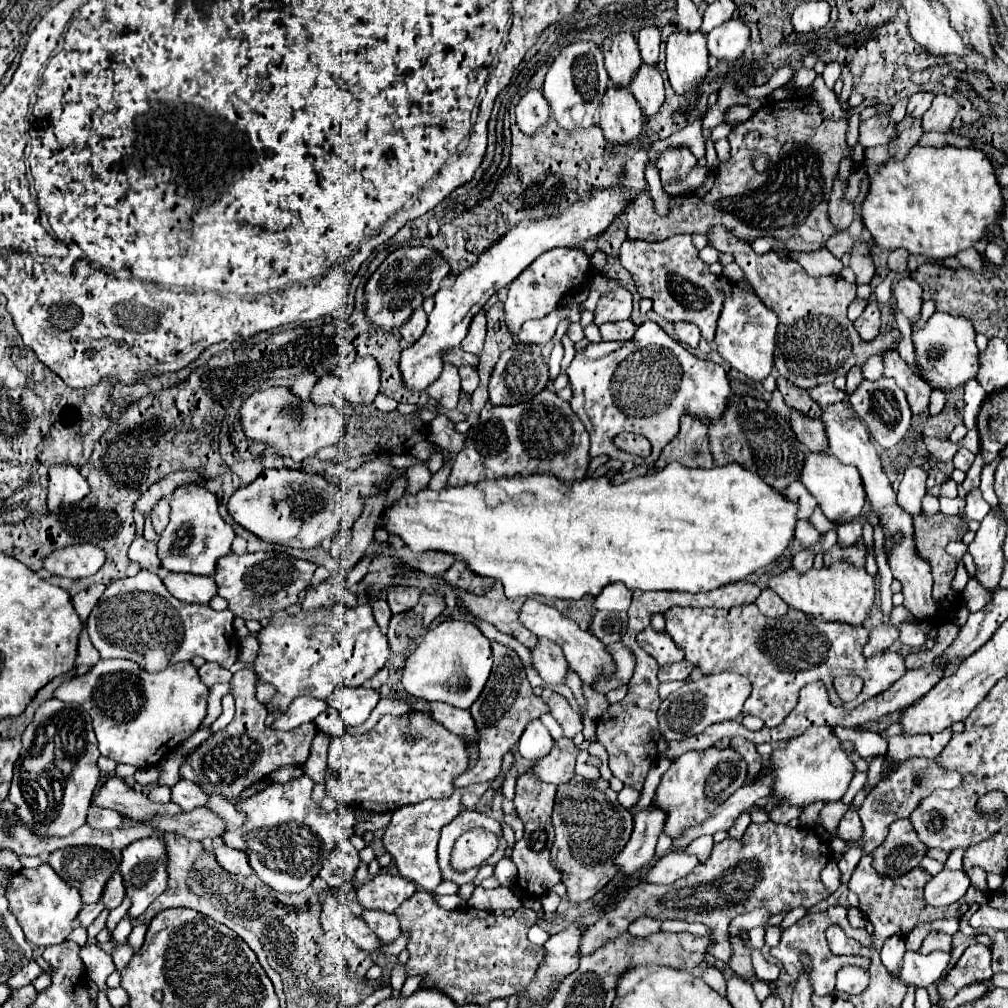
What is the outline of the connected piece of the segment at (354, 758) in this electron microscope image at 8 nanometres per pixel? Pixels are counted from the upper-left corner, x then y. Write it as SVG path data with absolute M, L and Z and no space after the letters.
M426 712L384 716L370 734L336 736L328 750L326 792L336 802L346 802L368 812L394 812L400 806L428 798L452 796L452 782L468 768L464 740L438 724Z

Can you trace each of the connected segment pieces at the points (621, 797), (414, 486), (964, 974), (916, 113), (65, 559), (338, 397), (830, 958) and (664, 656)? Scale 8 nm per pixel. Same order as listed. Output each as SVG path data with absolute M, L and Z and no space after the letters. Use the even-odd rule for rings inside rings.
M624 786L620 792L618 792L618 802L624 806L624 808L632 808L636 802L638 802L638 792L630 790L628 786Z
M418 462L416 466L410 466L410 468L406 470L406 478L408 478L406 490L408 490L408 492L418 492L420 488L426 488L426 486L428 486L428 482L430 482L430 478L432 478L432 472L428 470L426 464Z
M972 944L964 950L956 966L940 980L940 998L952 998L962 986L974 982L986 982L992 976L990 968L990 948L982 944Z
M922 92L914 94L914 96L910 98L910 102L908 102L906 114L908 114L908 116L914 116L914 118L922 118L924 112L930 108L932 100L934 100L934 94L922 94Z
M68 546L64 550L56 550L44 560L44 568L54 576L66 578L88 578L96 574L106 562L104 550L98 546Z
M328 374L328 376L320 378L318 384L312 390L312 402L318 404L318 406L330 404L330 406L334 406L338 410L344 410L346 408L346 402L344 402L344 396L340 394L338 382L340 380L334 374Z
M836 906L836 908L828 908L824 912L816 912L816 914L808 914L804 918L800 918L796 924L792 924L790 928L784 930L782 934L782 940L776 948L772 948L772 956L776 956L784 970L796 980L798 976L802 974L808 974L810 976L810 984L814 988L816 994L824 996L824 994L830 994L834 990L834 978L836 978L836 972L844 966L860 966L862 970L866 970L870 966L870 960L868 958L862 958L862 956L836 956L830 952L830 948L826 948L826 928L830 926L842 926L846 928L846 908L842 906ZM806 956L810 960L810 970L804 972L804 964L800 962L800 958Z
M646 628L638 634L638 644L658 662L660 668L684 660L684 650L680 650L680 646L676 646L666 632L656 632L652 628Z

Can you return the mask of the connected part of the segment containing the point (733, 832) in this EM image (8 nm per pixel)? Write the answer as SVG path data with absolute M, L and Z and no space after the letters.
M744 812L734 822L732 827L728 830L731 838L740 839L747 828L747 825L751 823L750 813Z

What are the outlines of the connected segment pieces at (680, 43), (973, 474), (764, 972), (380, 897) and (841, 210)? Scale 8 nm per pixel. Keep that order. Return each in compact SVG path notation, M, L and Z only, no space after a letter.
M674 32L666 42L666 72L676 94L694 90L708 74L706 34Z
M976 456L974 464L970 466L970 470L968 470L968 474L966 474L966 477L961 484L966 492L970 492L974 486L980 484L980 470L982 470L982 466L984 466L984 458L982 458L982 456Z
M752 948L752 964L754 964L754 972L760 980L768 980L768 982L776 982L778 980L778 974L780 974L780 968L776 964L768 964L762 956L760 950Z
M376 874L356 890L356 898L364 908L394 912L414 892L416 886L400 874Z
M838 178L834 182L834 188L832 188L832 198L830 198L830 210L828 210L828 216L830 216L830 222L834 224L836 232L844 232L848 230L848 226L852 224L854 220L854 208L850 202L844 202L842 194L846 190L846 184L842 184Z

